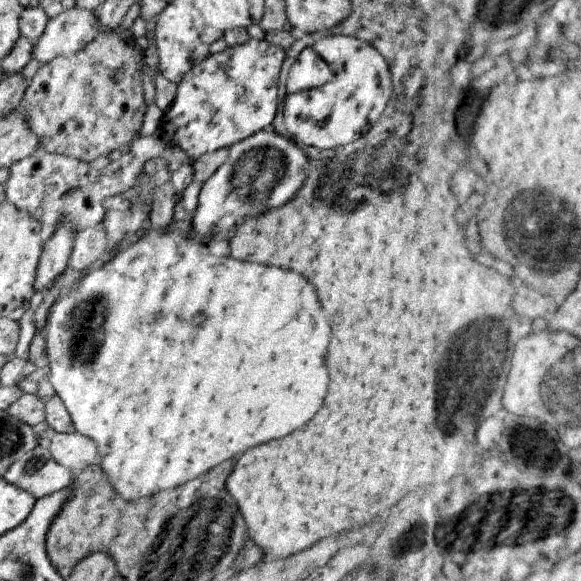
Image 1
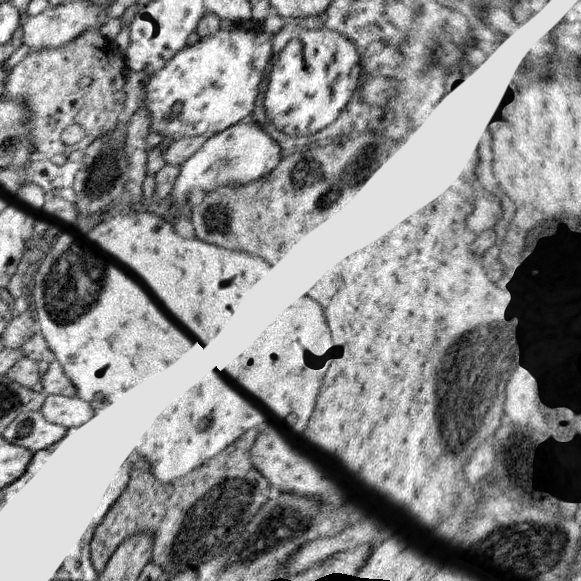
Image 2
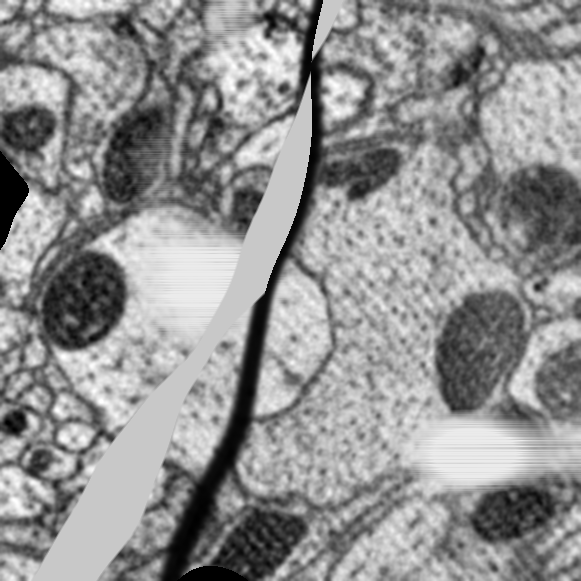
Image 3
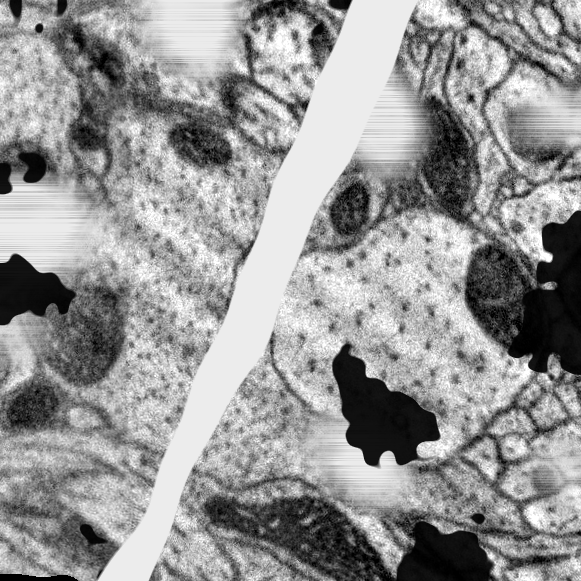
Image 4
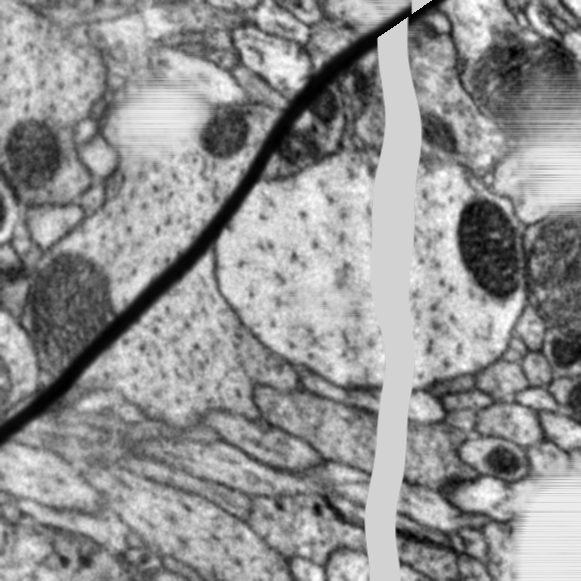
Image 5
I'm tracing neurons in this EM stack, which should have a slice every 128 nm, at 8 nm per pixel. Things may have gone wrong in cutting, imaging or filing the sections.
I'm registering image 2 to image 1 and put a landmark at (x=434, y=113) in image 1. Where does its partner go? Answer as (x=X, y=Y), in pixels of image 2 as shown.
(x=411, y=102)

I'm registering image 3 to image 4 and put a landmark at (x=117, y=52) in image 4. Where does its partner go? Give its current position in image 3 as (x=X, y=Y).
(x=442, y=70)

